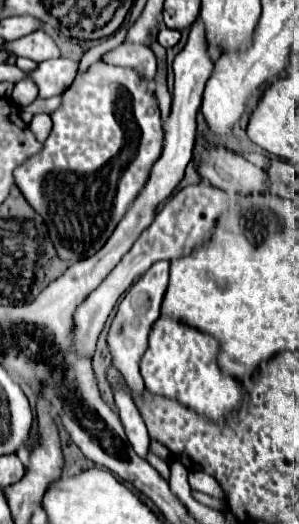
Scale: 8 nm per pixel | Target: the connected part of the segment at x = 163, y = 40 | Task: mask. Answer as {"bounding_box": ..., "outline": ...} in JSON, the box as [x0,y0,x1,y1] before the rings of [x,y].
{"bounding_box":[159,27,179,49],"outline":[[[161,27],[161,31],[159,31],[159,43],[165,47],[165,49],[169,49],[169,47],[173,47],[173,45],[177,45],[177,41],[179,41],[179,31],[173,31],[173,29],[167,29],[167,27]]]}

